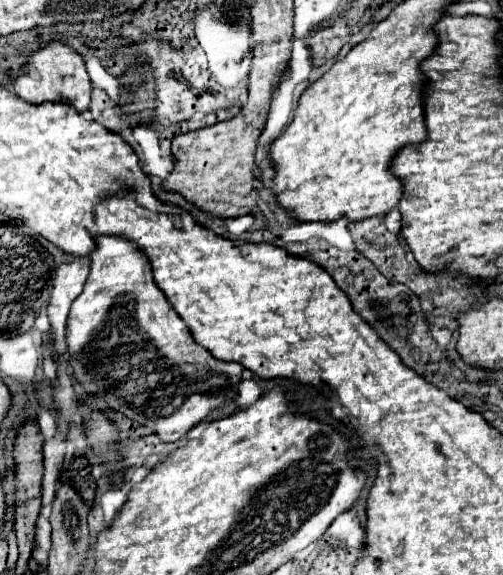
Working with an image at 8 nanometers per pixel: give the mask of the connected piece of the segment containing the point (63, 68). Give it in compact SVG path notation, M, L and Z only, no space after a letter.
M56 41L40 49L30 57L30 63L26 63L26 71L22 77L18 77L16 95L22 97L28 103L44 103L44 101L64 101L70 103L76 111L86 111L90 105L90 79L86 73L86 65L82 57L68 45Z

